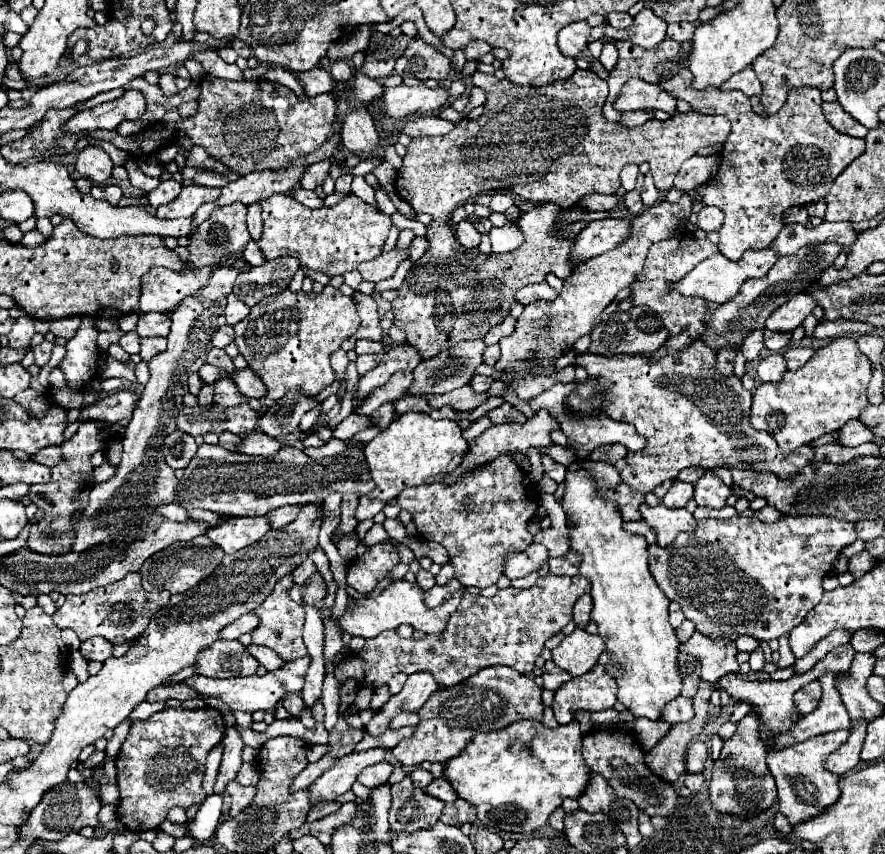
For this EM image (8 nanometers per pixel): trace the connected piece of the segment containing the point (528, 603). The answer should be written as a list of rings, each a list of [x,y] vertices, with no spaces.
[[[545,575],[529,589],[499,589],[491,599],[465,593],[439,641],[435,641],[435,635],[403,639],[395,631],[383,631],[373,639],[367,639],[365,647],[353,651],[343,665],[337,665],[335,677],[339,681],[353,677],[361,687],[375,689],[389,683],[395,673],[411,675],[417,671],[429,671],[437,675],[441,687],[453,687],[475,675],[479,669],[493,665],[507,665],[519,673],[529,673],[535,667],[535,659],[541,655],[543,643],[571,621],[573,603],[585,593],[589,593],[589,581],[581,575]]]

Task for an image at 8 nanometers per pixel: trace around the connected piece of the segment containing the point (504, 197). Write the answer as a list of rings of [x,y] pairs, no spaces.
[[[499,191],[499,193],[493,193],[493,197],[491,197],[491,203],[489,203],[489,209],[491,209],[491,211],[505,213],[505,211],[507,211],[511,205],[513,205],[513,197],[511,197],[509,193],[503,193],[503,191]]]

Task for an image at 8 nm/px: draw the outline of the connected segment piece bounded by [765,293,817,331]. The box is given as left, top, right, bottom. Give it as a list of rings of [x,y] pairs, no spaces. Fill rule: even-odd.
[[[803,293],[797,295],[797,299],[791,299],[789,305],[773,311],[773,315],[767,319],[767,329],[769,331],[793,331],[795,327],[799,327],[803,323],[803,319],[807,315],[811,315],[813,307],[817,303],[813,301],[811,295]]]

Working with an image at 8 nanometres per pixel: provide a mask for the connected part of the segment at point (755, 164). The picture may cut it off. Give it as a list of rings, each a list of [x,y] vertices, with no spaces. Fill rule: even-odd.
[[[679,63],[677,75],[661,81],[659,87],[687,101],[699,113],[721,113],[731,121],[731,135],[719,153],[719,171],[709,183],[699,187],[703,203],[715,205],[725,213],[717,245],[731,261],[737,261],[747,249],[769,247],[783,227],[783,213],[789,207],[825,199],[835,177],[865,151],[865,139],[843,135],[829,125],[822,112],[821,91],[815,87],[791,89],[785,105],[767,117],[753,113],[743,91],[693,89],[689,85],[689,69],[683,63]]]

